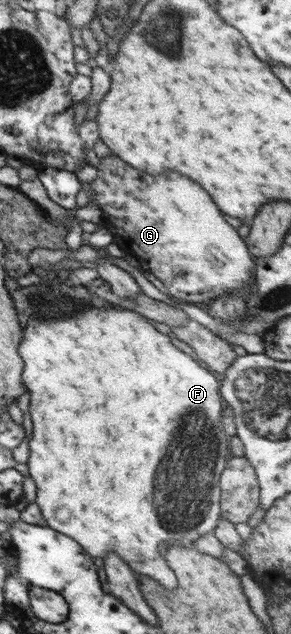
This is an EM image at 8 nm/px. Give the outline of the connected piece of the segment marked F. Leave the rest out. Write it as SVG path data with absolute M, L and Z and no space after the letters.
M118 306L102 307L86 309L82 313L76 313L76 317L62 321L32 319L30 323L23 329L18 353L24 363L22 382L30 389L30 415L34 421L34 437L29 443L30 456L24 466L37 487L34 503L41 510L48 527L76 540L92 557L104 559L108 553L116 553L136 575L142 573L158 581L164 589L174 591L178 578L166 563L165 556L160 553L160 545L166 541L192 544L198 537L212 533L216 529L216 523L222 518L219 479L231 456L231 437L223 431L221 425L222 411L226 405L219 393L220 380L212 375L208 367L201 367L195 357L174 346L170 336L158 331L152 320L136 311Z

